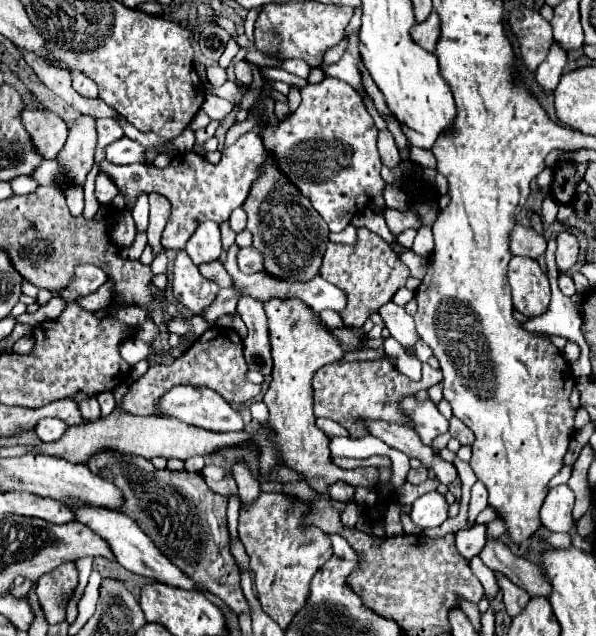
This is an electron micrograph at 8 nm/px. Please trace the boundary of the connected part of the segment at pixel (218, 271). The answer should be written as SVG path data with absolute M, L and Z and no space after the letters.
M220 260L210 262L210 264L202 264L202 266L200 266L200 274L202 274L206 280L216 282L220 288L230 288L230 286L232 286L232 278L228 276L228 272L226 272L226 268L222 266Z

